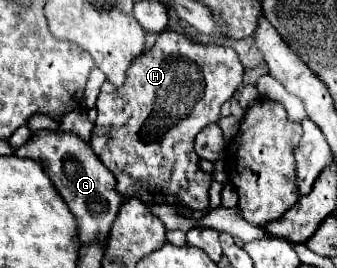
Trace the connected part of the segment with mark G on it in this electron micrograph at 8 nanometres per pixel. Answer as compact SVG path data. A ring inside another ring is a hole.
M40 130L24 146L16 148L16 156L30 158L42 164L46 176L52 180L62 200L76 218L78 240L82 246L96 240L104 242L108 238L110 226L124 196L120 196L120 192L116 190L116 180L112 178L112 172L96 158L96 154L92 154L92 148L80 136L72 132Z

